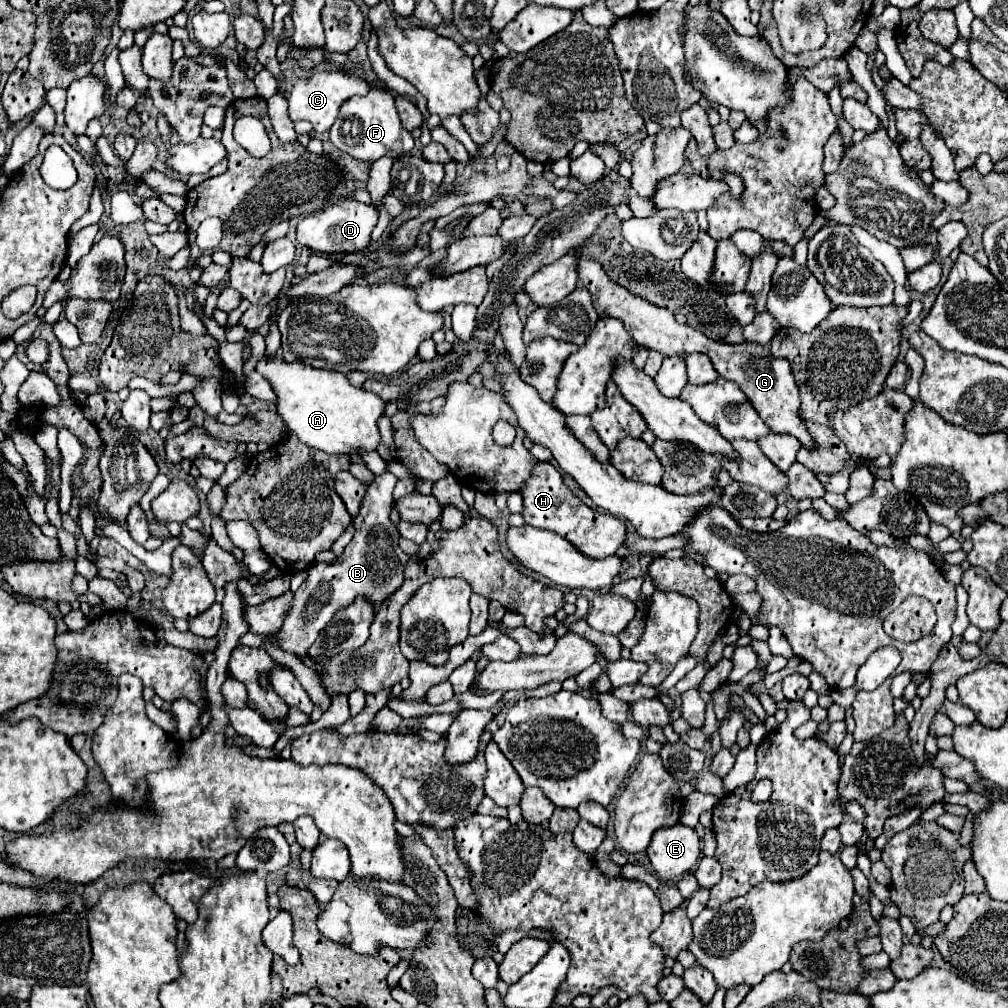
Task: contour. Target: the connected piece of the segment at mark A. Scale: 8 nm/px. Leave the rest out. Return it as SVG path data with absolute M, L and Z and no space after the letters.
M263 357L257 371L271 383L277 395L277 413L283 423L305 445L327 453L357 455L359 451L377 449L377 419L383 415L385 403L375 393L353 387L345 373L315 369L301 361L287 363L281 357Z

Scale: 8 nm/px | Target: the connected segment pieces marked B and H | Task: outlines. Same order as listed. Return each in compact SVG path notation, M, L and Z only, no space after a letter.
M391 473L377 475L371 481L371 485L367 485L359 515L353 519L355 535L351 543L343 549L341 557L337 557L333 563L313 563L309 567L309 579L295 591L281 629L275 635L271 635L273 643L279 649L293 653L295 657L305 657L309 647L317 639L317 633L331 621L333 613L337 613L337 609L343 609L343 605L349 605L353 597L367 595L379 607L381 601L389 597L389 593L401 587L405 561L419 561L419 559L409 557L399 549L397 545L399 531L389 521L395 483L397 477Z
M537 463L531 471L531 477L519 489L523 497L523 519L531 527L551 529L565 537L575 549L591 559L605 559L611 557L623 543L625 543L625 523L609 513L595 511L579 501L571 489L563 483L561 473L551 463Z

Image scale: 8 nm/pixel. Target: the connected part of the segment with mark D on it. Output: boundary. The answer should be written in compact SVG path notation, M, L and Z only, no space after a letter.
M341 199L323 209L303 217L297 223L297 241L315 253L361 253L371 247L371 231L377 225L379 213L373 205L359 203L355 199Z

